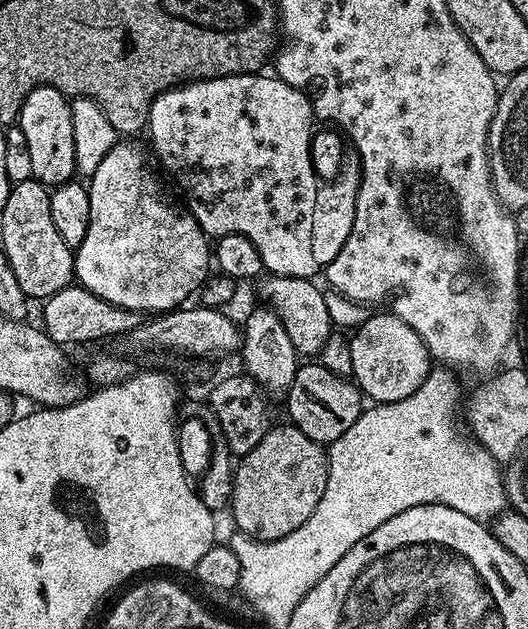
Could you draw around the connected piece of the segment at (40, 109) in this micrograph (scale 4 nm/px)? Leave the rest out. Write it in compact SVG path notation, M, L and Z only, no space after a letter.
M36 86L20 104L18 121L28 153L31 177L49 188L57 188L73 181L77 173L74 148L74 124L71 122L72 102L62 92L49 86Z

